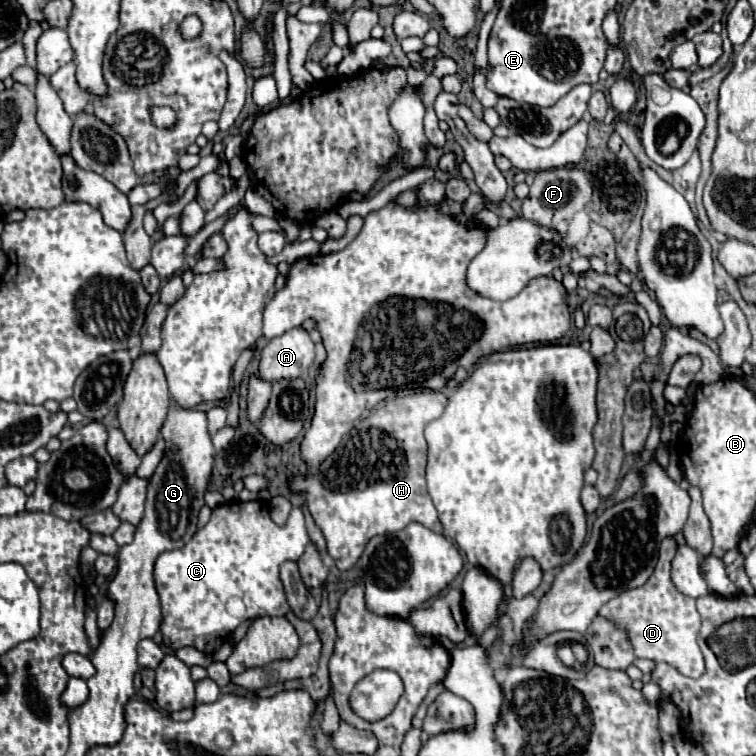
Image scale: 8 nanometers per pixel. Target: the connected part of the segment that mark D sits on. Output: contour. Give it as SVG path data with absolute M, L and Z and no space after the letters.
M666 537L660 545L660 559L652 577L642 587L628 589L604 603L598 615L608 619L610 623L616 623L616 627L628 633L636 657L664 661L676 667L682 675L698 679L706 671L704 657L696 641L700 631L700 615L696 611L696 599L680 593L672 583L670 567L676 555L676 547L676 541L672 537Z

